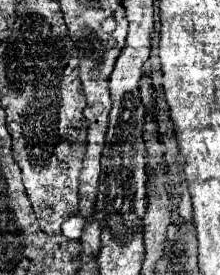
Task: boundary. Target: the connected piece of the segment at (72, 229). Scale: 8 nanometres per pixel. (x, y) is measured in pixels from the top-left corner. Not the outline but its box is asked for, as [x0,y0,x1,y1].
[62,216,88,238]

